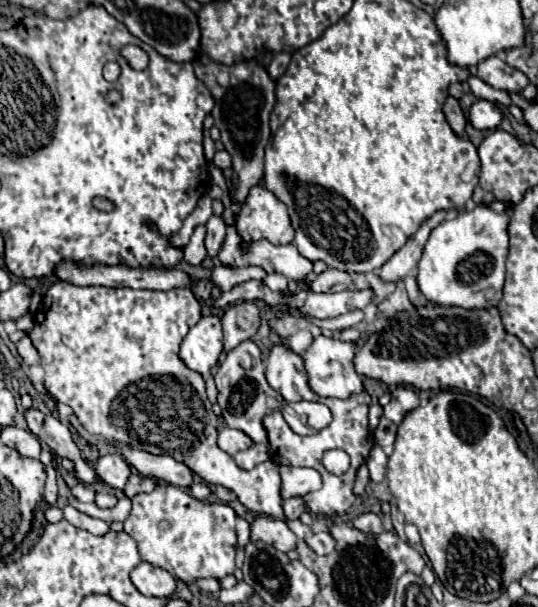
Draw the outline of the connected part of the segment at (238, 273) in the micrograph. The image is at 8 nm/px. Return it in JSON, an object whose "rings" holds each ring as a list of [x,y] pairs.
{"rings":[[[214,266],[210,274],[212,286],[220,288],[222,292],[232,290],[234,286],[248,282],[248,280],[264,280],[264,270],[256,266],[248,268],[230,268],[230,266]]]}

